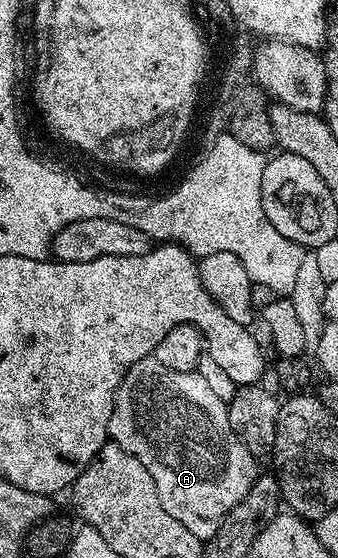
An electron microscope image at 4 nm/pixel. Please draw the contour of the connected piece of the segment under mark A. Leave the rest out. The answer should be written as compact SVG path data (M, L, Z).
M152 358L133 364L114 392L109 439L144 462L144 470L156 482L156 494L160 494L164 510L204 542L212 539L226 515L252 490L260 474L259 461L232 430L226 405L227 401L216 398L198 371L168 370L168 366L160 366Z

